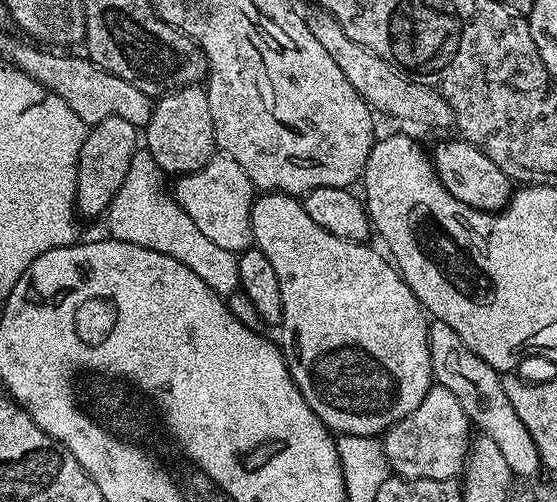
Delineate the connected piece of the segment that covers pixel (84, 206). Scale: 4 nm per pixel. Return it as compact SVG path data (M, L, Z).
M105 118L90 125L77 162L75 210L80 217L102 217L106 213L117 190L121 190L121 182L125 182L125 174L129 174L129 162L135 157L138 140L140 143L140 133L125 118Z

